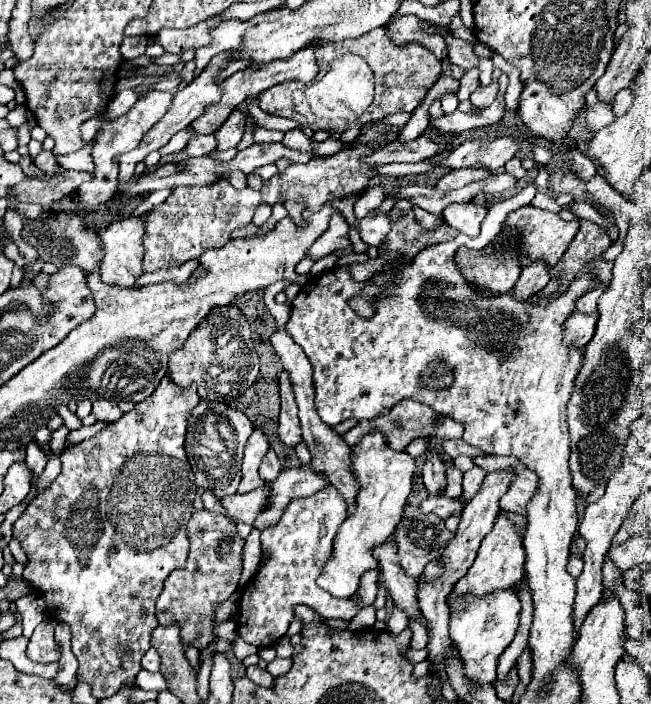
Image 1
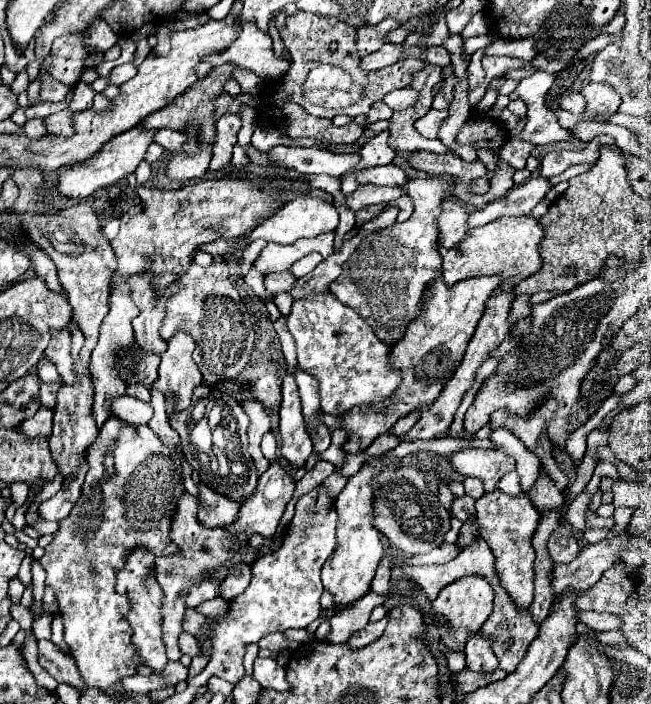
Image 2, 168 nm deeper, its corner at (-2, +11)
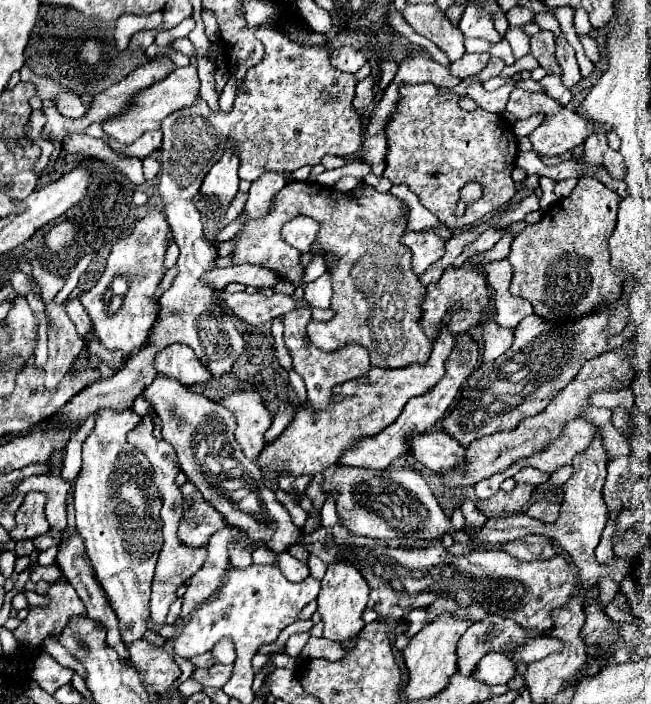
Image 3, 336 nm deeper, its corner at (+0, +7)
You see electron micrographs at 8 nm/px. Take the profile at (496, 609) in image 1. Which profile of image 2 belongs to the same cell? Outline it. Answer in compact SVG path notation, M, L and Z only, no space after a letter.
M472 633L466 643L466 663L476 673L492 673L498 667L498 659L492 651L492 643L488 637L480 633Z

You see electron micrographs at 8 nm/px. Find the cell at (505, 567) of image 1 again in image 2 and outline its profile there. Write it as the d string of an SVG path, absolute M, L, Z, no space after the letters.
M464 577L464 579L450 583L448 587L444 587L440 591L438 599L432 601L432 611L440 623L444 623L452 629L452 633L442 633L440 643L448 651L462 651L468 641L468 633L474 633L476 629L480 629L482 623L492 613L492 603L494 603L494 591L488 585L488 581L482 577Z

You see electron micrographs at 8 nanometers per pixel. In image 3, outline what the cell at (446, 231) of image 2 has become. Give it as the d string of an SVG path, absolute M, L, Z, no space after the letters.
M434 227L422 231L408 231L404 235L404 243L412 249L412 265L418 275L422 275L428 265L444 257L444 249L446 249L446 241L438 237Z

